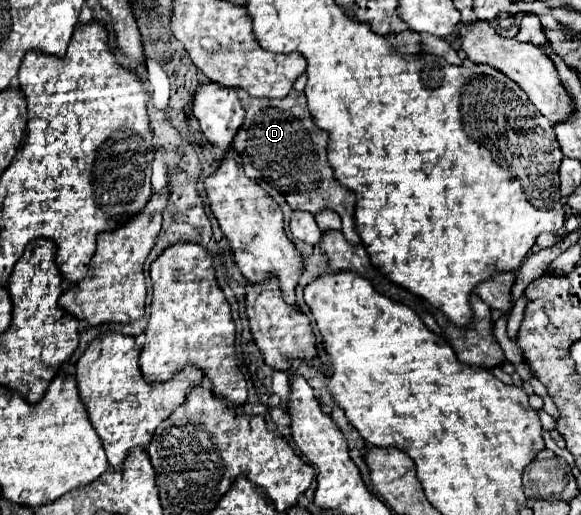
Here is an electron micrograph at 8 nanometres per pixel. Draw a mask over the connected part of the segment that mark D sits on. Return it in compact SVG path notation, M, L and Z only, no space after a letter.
M236 89L244 103L244 125L236 131L232 141L234 149L242 157L244 171L252 181L264 181L284 195L288 205L296 211L318 213L320 209L332 209L342 219L342 233L348 243L360 243L360 235L354 225L356 195L350 189L336 183L334 171L328 165L328 133L310 117L304 93L288 93L284 99L258 99Z

